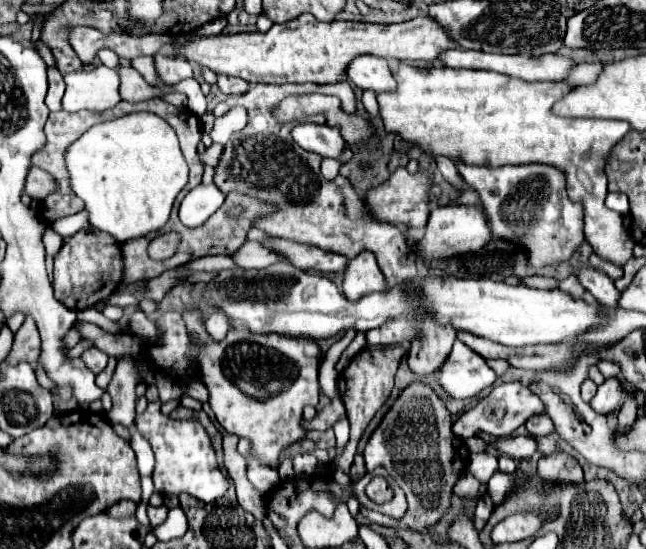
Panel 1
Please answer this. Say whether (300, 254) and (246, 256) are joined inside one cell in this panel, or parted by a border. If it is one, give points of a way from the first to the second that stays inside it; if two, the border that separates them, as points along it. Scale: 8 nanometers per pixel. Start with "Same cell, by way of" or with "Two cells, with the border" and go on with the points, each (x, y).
Two cells, with the border (261, 243), (263, 244), (263, 247), (271, 248), (271, 251), (275, 250), (276, 252), (279, 252), (283, 257), (285, 257), (286, 262)

